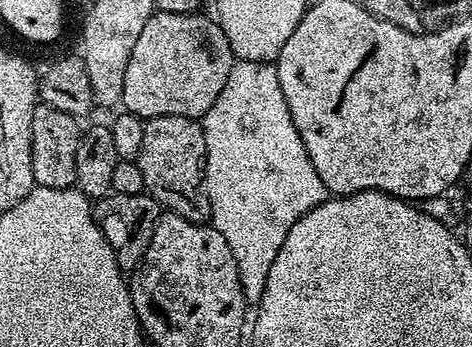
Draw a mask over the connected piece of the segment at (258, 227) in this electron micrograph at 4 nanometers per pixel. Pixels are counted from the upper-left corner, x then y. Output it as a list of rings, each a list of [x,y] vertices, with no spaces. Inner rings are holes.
[[[244,59],[235,62],[233,69],[229,69],[225,89],[221,89],[217,101],[209,105],[201,122],[207,154],[203,163],[202,186],[210,207],[209,222],[221,237],[225,237],[229,249],[233,249],[248,304],[257,305],[265,293],[269,269],[281,245],[285,245],[285,237],[289,237],[289,229],[293,229],[305,213],[327,200],[329,192],[325,181],[317,177],[317,169],[313,169],[313,161],[309,161],[309,153],[305,153],[305,141],[301,141],[293,117],[289,117],[289,105],[285,105],[285,93],[281,93],[281,81],[277,81],[274,62]]]

